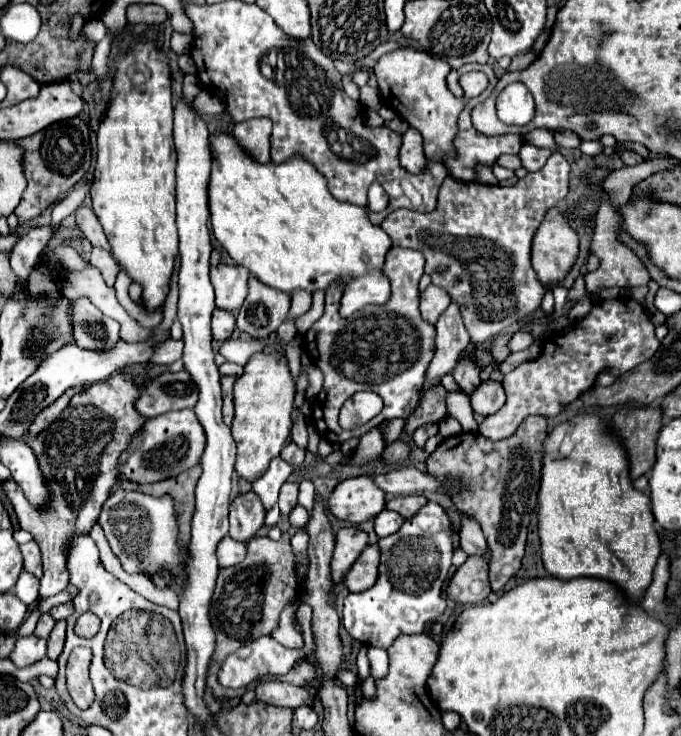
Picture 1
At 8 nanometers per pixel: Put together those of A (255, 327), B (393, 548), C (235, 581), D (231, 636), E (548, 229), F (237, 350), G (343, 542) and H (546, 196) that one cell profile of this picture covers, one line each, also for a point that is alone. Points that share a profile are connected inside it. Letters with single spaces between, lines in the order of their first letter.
A
B
C D
E
F
G
H

